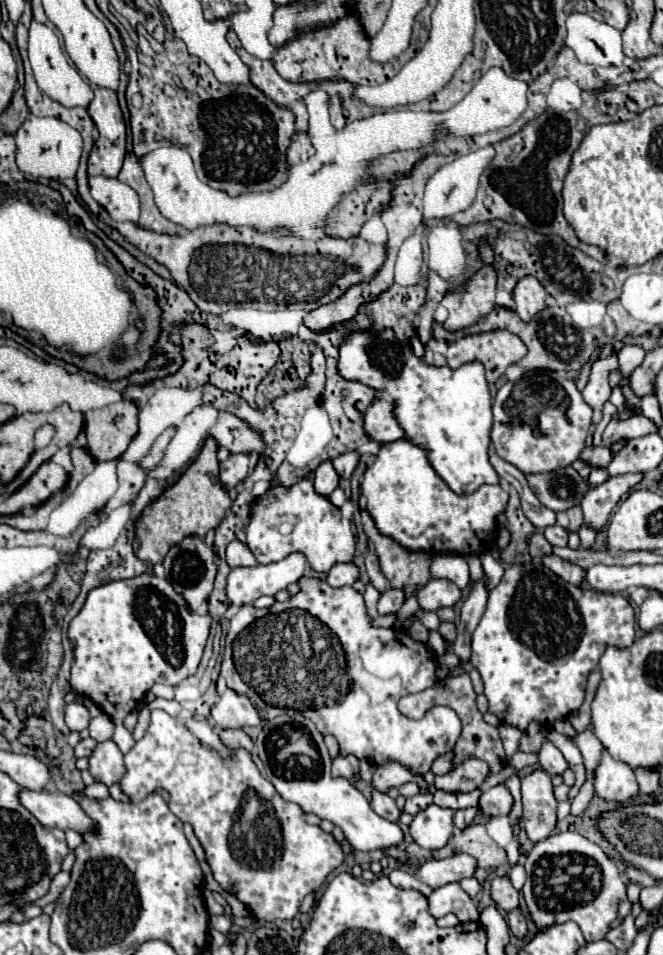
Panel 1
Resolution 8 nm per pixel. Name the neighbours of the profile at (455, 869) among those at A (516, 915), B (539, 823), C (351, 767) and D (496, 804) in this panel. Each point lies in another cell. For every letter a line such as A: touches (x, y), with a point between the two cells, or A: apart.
A: apart
B: apart
C: apart
D: apart

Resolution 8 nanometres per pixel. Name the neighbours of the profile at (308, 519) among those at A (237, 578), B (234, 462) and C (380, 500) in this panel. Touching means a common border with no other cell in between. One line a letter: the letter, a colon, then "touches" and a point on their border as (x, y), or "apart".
A: touches (287, 555)
B: apart
C: apart

